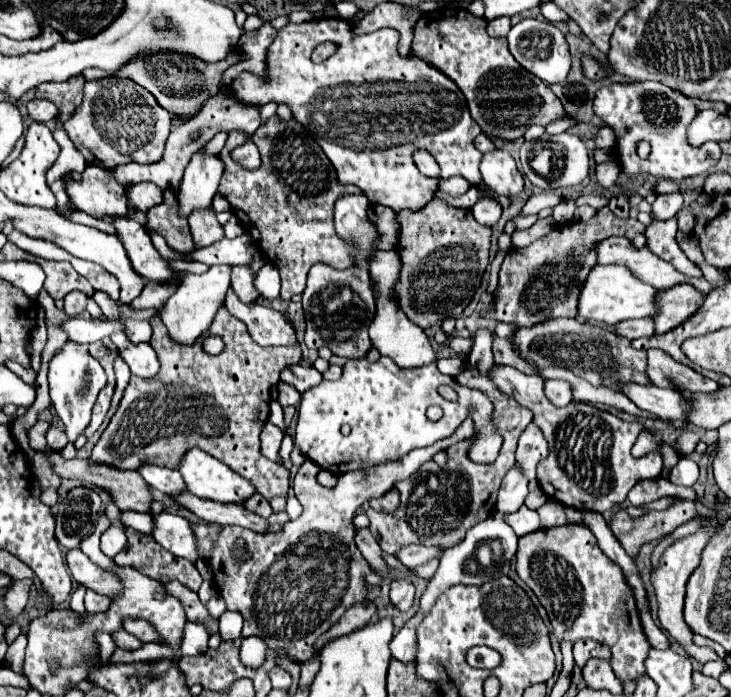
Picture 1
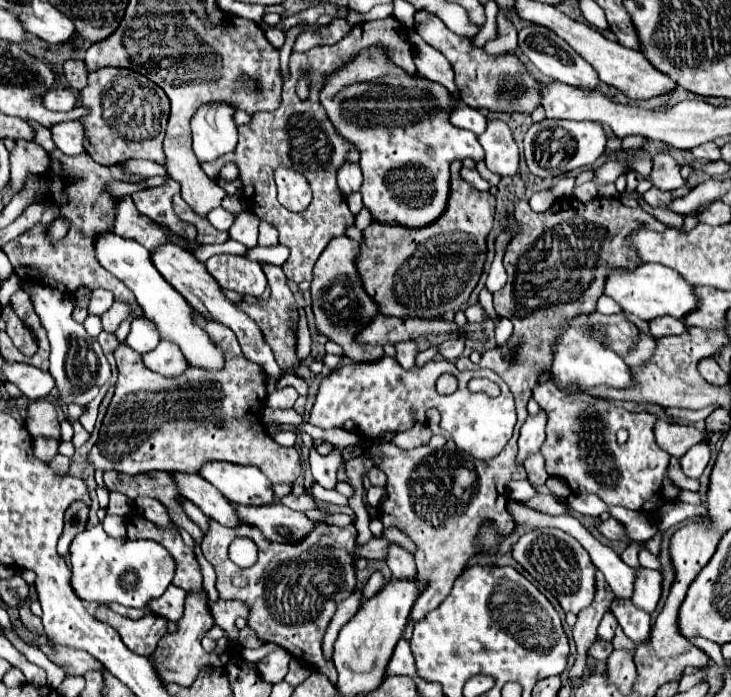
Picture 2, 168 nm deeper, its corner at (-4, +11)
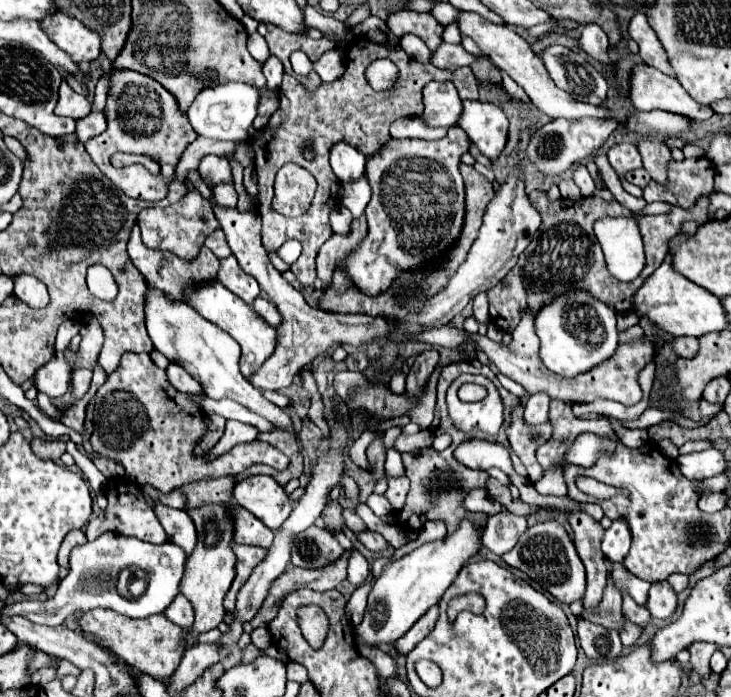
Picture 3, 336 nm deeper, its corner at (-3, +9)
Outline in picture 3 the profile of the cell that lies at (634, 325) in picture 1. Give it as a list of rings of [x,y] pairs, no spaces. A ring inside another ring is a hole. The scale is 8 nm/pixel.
[[[673,338],[671,344],[673,344],[673,350],[685,358],[689,358],[697,352],[697,340],[695,338]]]

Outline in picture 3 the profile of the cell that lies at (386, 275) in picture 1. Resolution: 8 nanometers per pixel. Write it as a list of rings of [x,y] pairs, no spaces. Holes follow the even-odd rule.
[[[395,370],[393,372],[389,388],[393,390],[393,394],[403,394],[405,392],[405,372],[403,370]]]

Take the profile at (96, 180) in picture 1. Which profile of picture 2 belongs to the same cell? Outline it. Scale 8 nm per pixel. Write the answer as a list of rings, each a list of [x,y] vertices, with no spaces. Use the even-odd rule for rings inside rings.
[[[130,196],[118,198],[118,216],[116,216],[114,228],[116,228],[118,236],[124,236],[128,240],[136,240],[144,248],[148,248],[148,252],[156,252],[156,248],[166,242],[178,244],[184,250],[194,250],[198,246],[198,242],[170,238],[158,224],[152,224],[152,220],[146,220],[146,216],[142,216],[136,210]]]

